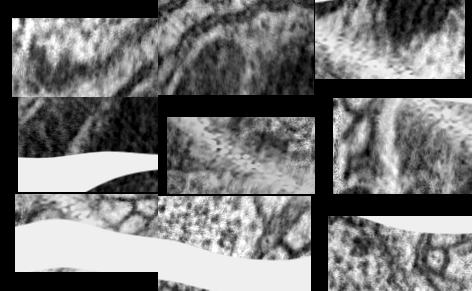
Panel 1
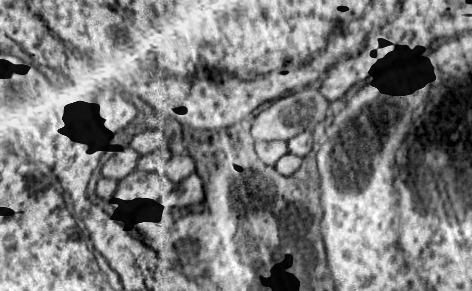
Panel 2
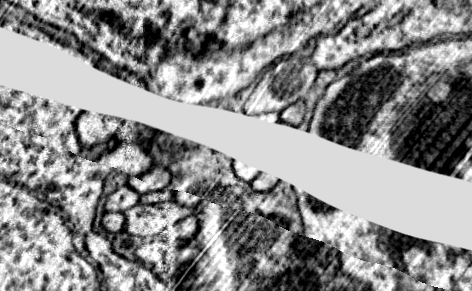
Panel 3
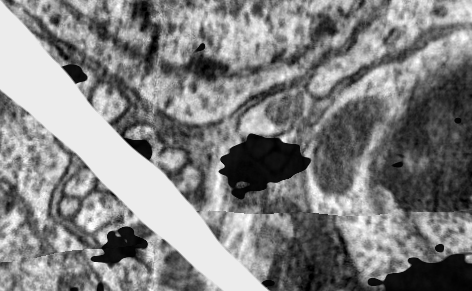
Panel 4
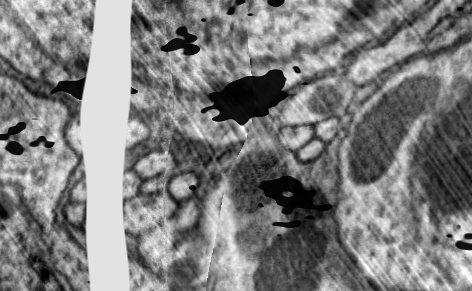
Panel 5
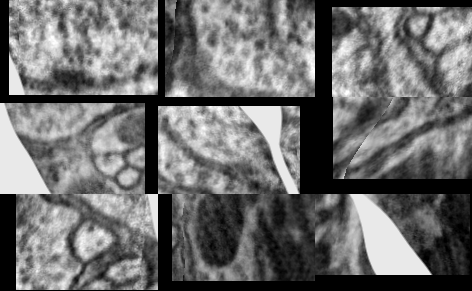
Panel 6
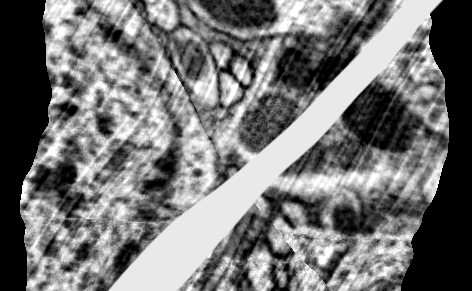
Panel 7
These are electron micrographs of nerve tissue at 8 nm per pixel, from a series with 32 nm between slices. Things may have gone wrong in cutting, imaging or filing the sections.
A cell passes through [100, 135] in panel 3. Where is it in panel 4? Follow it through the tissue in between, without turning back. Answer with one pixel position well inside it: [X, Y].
[107, 104]

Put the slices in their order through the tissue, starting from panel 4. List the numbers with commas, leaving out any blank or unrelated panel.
4, 2, 6, 5, 1, 7, 3

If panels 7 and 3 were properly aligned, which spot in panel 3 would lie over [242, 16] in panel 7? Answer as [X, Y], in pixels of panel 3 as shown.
[330, 131]

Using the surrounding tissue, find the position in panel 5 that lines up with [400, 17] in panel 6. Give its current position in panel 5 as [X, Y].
[57, 203]

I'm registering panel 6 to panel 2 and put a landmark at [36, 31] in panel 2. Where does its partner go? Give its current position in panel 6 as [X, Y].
[170, 153]

